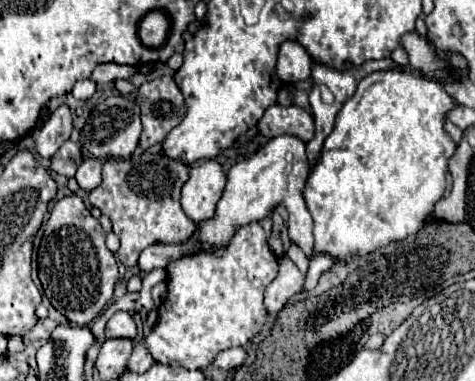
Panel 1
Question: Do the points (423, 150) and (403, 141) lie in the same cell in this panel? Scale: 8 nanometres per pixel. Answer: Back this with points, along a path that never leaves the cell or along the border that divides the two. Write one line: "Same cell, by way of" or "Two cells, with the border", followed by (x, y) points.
Same cell, by way of (413, 145)

